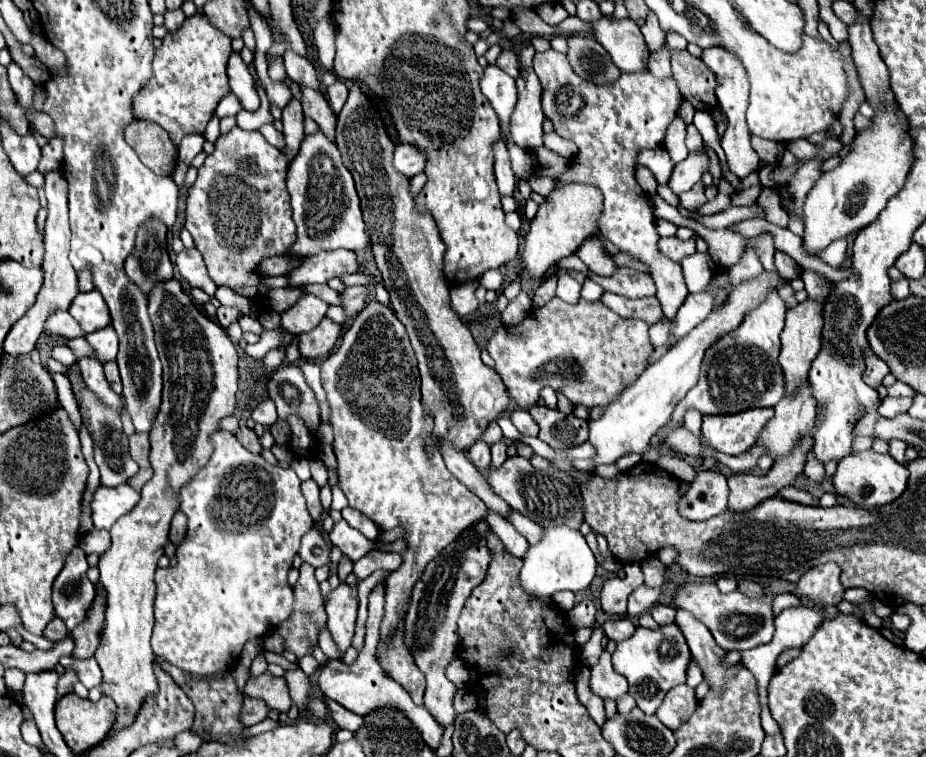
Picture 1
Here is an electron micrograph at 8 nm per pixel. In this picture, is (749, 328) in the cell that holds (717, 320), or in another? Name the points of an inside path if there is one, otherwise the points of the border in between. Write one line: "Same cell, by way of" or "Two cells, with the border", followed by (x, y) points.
Two cells, with the border (686, 394), (697, 385), (701, 362), (708, 347), (713, 345), (720, 337), (735, 331), (742, 322), (742, 319), (766, 300), (769, 290), (777, 290)

